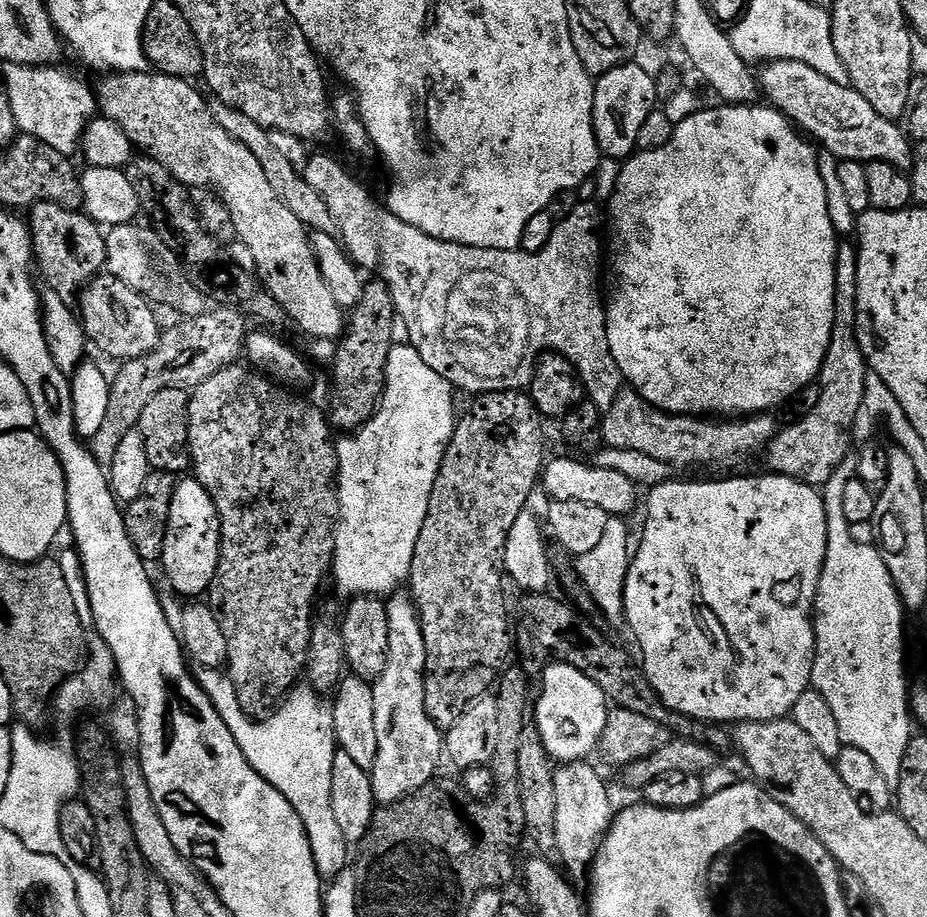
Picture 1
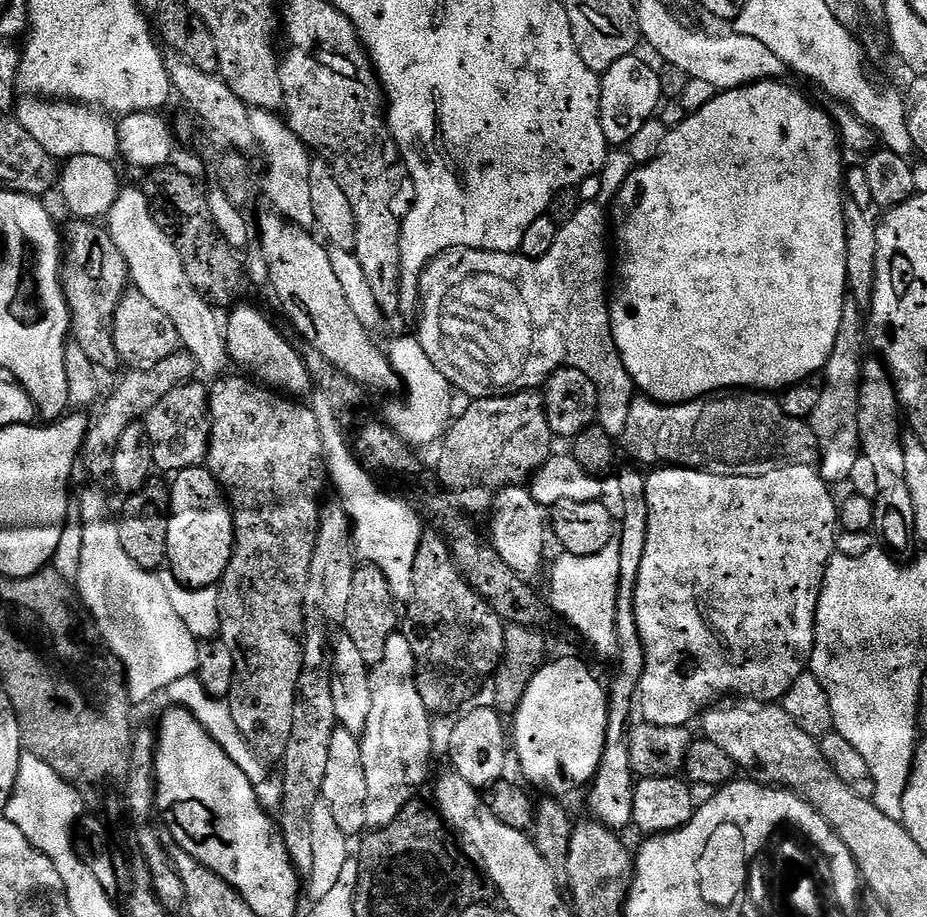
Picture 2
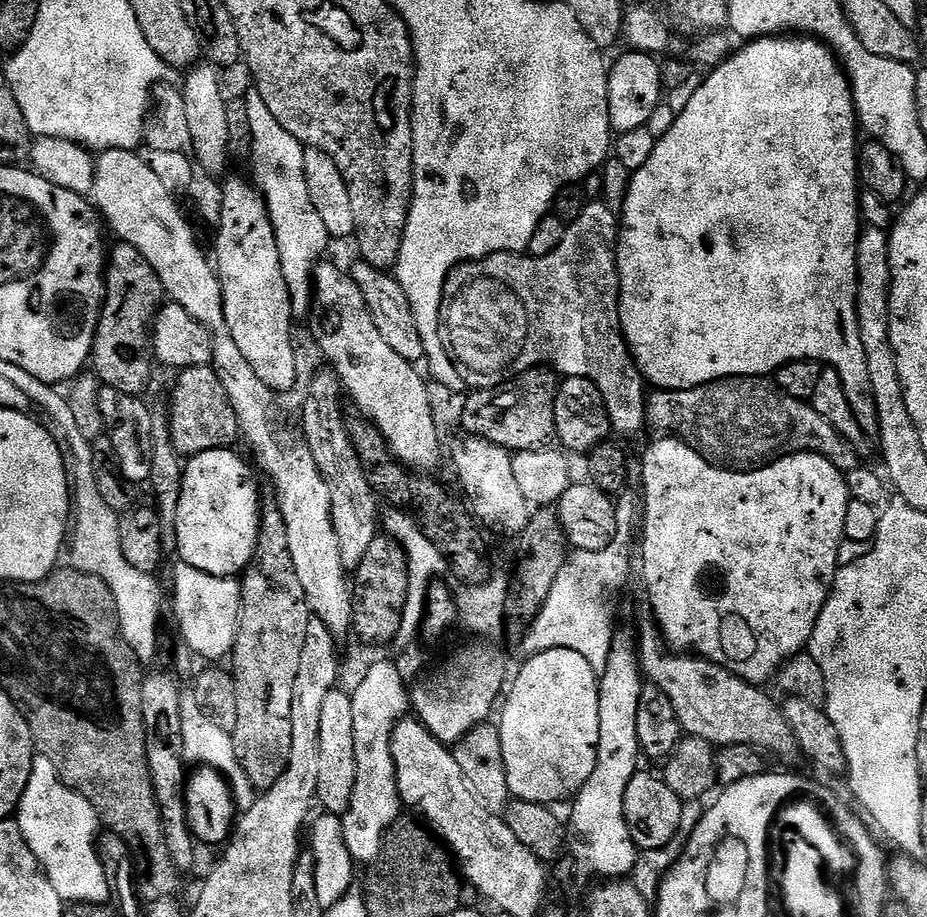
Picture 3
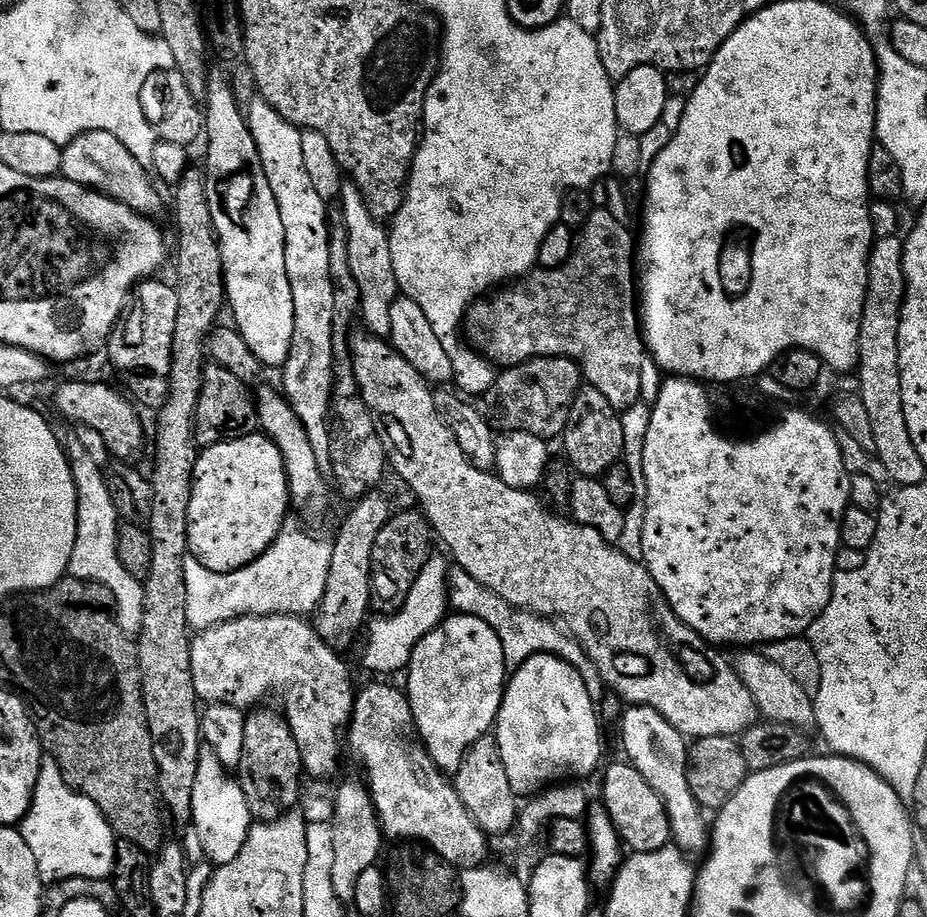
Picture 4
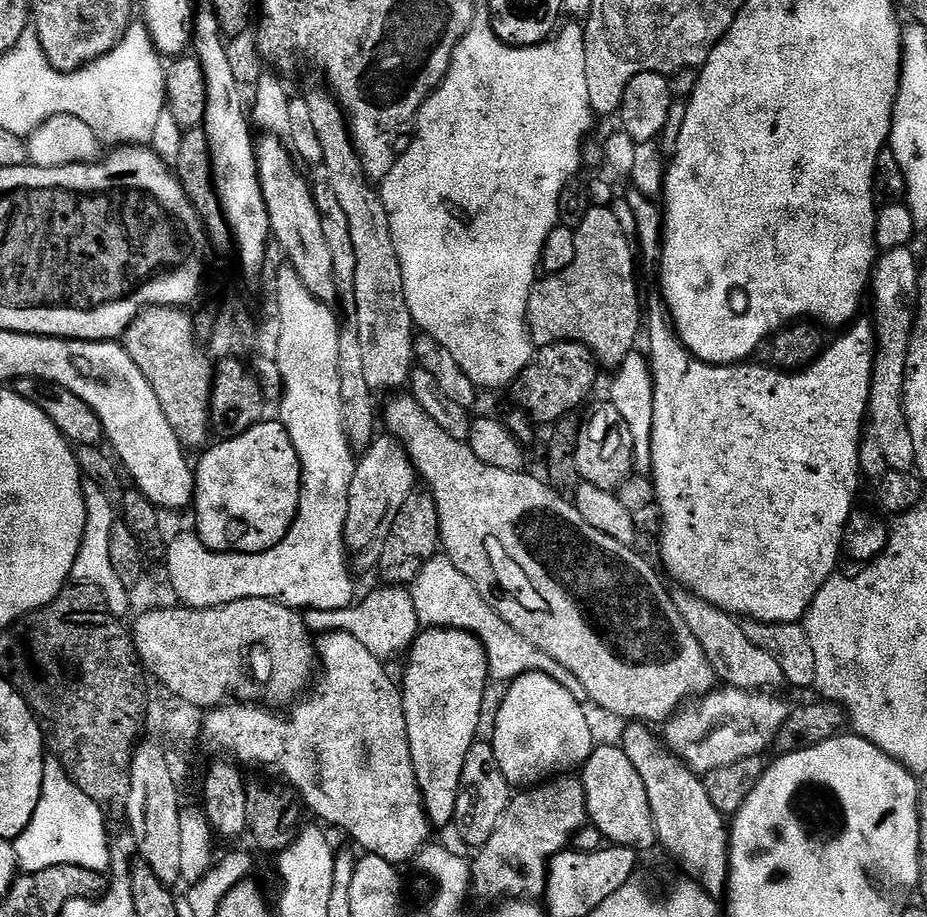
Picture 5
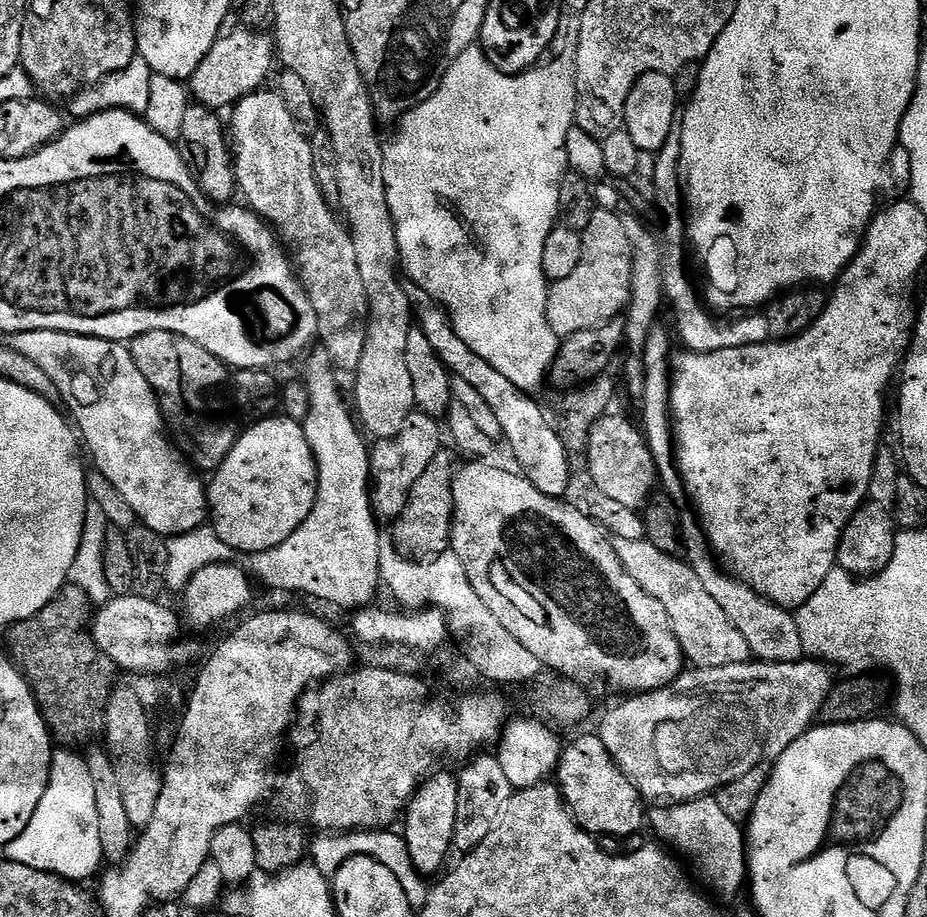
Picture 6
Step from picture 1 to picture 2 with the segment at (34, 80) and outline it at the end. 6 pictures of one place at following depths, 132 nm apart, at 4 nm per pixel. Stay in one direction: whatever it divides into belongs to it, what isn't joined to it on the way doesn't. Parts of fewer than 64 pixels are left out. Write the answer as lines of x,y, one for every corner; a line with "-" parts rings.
34,96
21,99
16,108
16,119
35,141
55,160
70,157
94,157
114,162
119,159
117,123
97,107
69,100
47,100

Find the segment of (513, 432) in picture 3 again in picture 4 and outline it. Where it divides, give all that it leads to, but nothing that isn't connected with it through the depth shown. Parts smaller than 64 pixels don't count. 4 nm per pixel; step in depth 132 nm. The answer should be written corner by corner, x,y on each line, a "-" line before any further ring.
539,356
536,360
527,360
513,368
505,368
496,377
495,384
486,394
486,401
492,407
491,419
504,427
505,433
529,432
535,436
545,438
551,437
551,432
563,433
564,427
568,425
568,415
572,409
572,403
576,393
582,387
582,373
580,365
568,360
564,356

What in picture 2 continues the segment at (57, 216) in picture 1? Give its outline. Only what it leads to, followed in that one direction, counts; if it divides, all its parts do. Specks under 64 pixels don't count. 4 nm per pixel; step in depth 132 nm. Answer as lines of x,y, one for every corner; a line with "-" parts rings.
80,220
80,236
67,237
66,248
80,255
80,260
65,259
62,264
64,293
72,312
71,335
100,370
121,367
122,361
112,337
112,319
120,299
130,284
128,263
107,227
91,220

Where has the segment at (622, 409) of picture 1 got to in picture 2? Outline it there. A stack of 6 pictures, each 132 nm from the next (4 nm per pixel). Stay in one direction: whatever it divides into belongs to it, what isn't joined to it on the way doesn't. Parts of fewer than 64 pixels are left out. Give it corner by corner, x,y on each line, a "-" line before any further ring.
751,388
721,390
698,396
695,400
683,400
681,404
661,404
643,394
637,395
630,406
630,414
626,414
622,448
633,456
629,456
633,461
641,465
696,468
700,472
719,476
761,476
770,474
770,470
795,464
815,465
820,458
818,438
811,423
790,418
790,414
782,410
775,395

